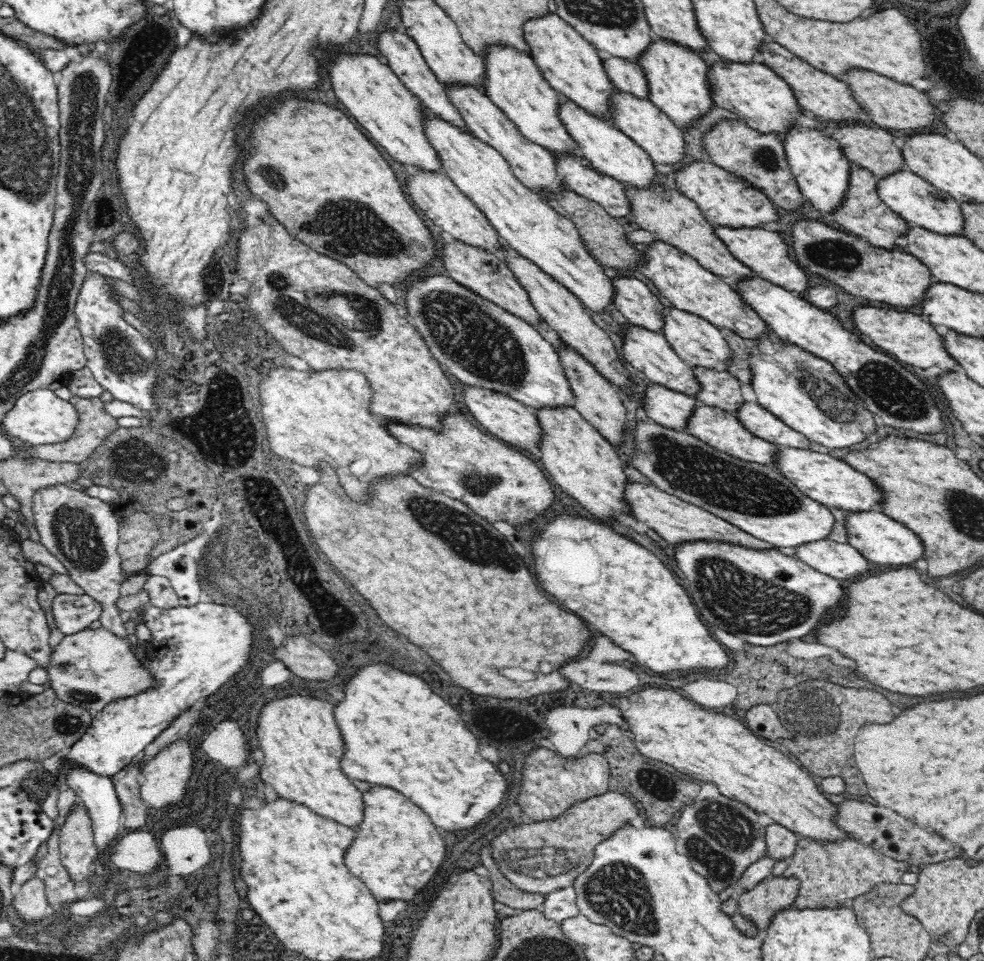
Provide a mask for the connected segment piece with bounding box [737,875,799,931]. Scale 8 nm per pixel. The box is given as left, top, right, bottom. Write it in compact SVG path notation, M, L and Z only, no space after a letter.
M768 876L751 890L738 897L738 910L754 921L760 930L767 930L776 911L794 904L799 891L799 880L794 877Z

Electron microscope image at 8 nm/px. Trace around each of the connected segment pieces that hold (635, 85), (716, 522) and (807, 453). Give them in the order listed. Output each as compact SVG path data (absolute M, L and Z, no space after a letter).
M602 56L604 70L619 91L648 99L649 88L642 66L634 60L617 56Z
M626 481L623 495L625 503L631 510L631 516L638 522L648 524L652 530L655 530L666 542L672 545L689 543L695 540L718 540L736 543L752 549L780 549L769 542L764 542L747 534L741 528L722 520L719 516L695 504L690 504L677 496L668 494L652 484Z
M778 447L775 461L771 466L779 471L800 489L802 494L809 496L824 506L842 509L844 511L880 511L881 492L874 485L874 481L858 469L852 468L842 459L837 459L828 454L823 454L811 449L794 447Z

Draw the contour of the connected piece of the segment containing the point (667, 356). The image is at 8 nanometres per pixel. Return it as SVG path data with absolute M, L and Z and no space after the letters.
M632 323L627 326L622 325L622 332L624 332L624 341L620 354L626 358L626 362L630 362L630 366L634 366L636 370L643 372L644 376L649 378L652 383L660 383L668 389L686 393L690 397L697 395L700 385L695 379L690 364L674 352L665 335L647 330L642 326L632 325Z

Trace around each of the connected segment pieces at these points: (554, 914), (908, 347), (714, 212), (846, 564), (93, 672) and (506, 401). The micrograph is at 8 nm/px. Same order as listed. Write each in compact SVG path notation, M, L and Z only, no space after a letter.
M572 886L559 888L545 896L541 911L547 919L557 923L565 921L579 913L576 899L577 894Z
M866 305L855 308L851 320L862 336L870 338L872 344L882 348L884 353L891 355L906 366L918 366L920 368L938 366L944 372L960 369L959 364L946 352L944 338L938 335L931 323L923 321L920 315Z
M696 160L676 166L673 186L694 201L712 226L727 228L761 228L762 223L777 222L779 213L774 202L763 192L736 175L716 166L710 160Z
M830 538L800 544L795 556L822 574L838 580L854 580L872 570L870 561L851 544L839 543Z
M102 627L84 629L62 638L51 652L49 665L45 668L56 698L76 707L99 711L113 700L154 688L156 683L152 675L136 658L129 640Z
M470 385L462 386L462 400L464 400L468 412L474 416L476 422L480 422L493 436L540 456L539 440L541 439L542 429L539 427L535 408L526 406L526 404L522 404L522 402L500 392Z

